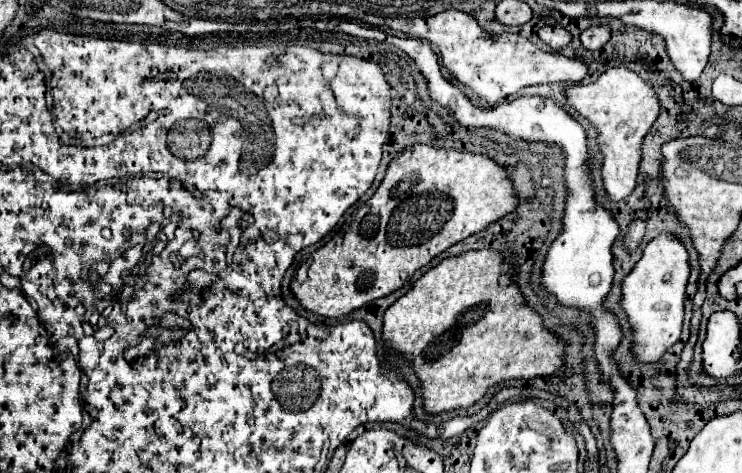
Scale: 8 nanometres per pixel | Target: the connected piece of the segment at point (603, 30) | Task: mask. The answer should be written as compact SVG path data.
M590 26L580 34L580 40L586 50L600 50L610 40L610 26Z

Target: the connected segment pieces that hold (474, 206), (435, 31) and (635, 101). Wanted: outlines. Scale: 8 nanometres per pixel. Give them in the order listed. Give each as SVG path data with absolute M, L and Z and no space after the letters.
M414 144L412 148L404 150L402 156L398 156L398 158L394 158L394 160L390 162L390 166L388 166L388 170L386 170L386 176L384 176L384 180L382 180L382 184L380 184L380 188L378 188L376 194L354 214L354 220L350 222L350 226L348 226L346 230L342 230L340 234L332 236L332 240L328 240L322 248L316 250L316 260L314 260L312 266L310 266L308 280L304 280L304 282L296 282L296 280L294 280L294 282L292 282L292 294L300 300L300 304L302 304L308 312L314 312L314 314L318 314L318 316L328 316L328 318L342 318L342 316L346 316L346 314L350 314L350 312L362 308L364 304L374 302L374 300L378 300L378 298L384 298L386 294L390 294L390 292L402 288L404 282L410 280L410 276L412 276L418 268L430 264L440 252L444 252L444 250L448 250L450 246L458 244L460 240L472 236L474 232L484 230L484 228L490 226L492 222L496 222L496 220L504 218L506 214L514 212L516 208L518 208L518 196L516 196L516 190L514 190L514 182L510 180L506 168L500 166L494 158L490 158L490 156L486 156L486 154L474 154L474 152L460 152L460 150L434 148L434 146L428 146L428 144Z
M446 10L440 12L436 16L426 18L403 18L403 17L381 17L384 18L382 26L388 26L393 30L410 34L414 38L426 40L432 46L436 46L436 50L442 54L442 62L444 66L468 88L472 88L482 100L490 102L490 104L498 104L502 98L516 94L518 90L522 90L524 86L534 86L534 84L580 84L586 76L588 76L588 66L582 58L568 58L562 52L544 52L540 50L536 44L532 44L530 40L522 38L520 34L494 34L494 32L486 32L478 26L476 18L462 12L462 10Z
M628 66L606 70L596 82L588 84L588 120L598 128L600 148L604 154L604 186L612 202L628 196L638 178L638 164L642 158L642 144L652 124L660 114L660 100L652 84L640 78Z

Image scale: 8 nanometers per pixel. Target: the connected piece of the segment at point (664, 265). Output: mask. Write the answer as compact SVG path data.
M672 232L648 242L640 262L622 284L622 306L634 328L632 350L640 362L656 362L678 338L684 318L684 292L690 276L686 246Z

